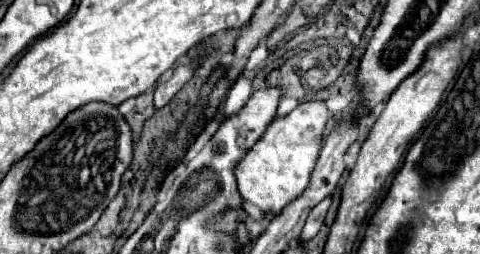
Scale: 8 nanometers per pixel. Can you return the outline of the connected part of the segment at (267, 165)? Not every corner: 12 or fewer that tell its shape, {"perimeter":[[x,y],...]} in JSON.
{"perimeter":[[303,102],[235,166],[243,200],[279,214],[307,188],[331,112]]}

